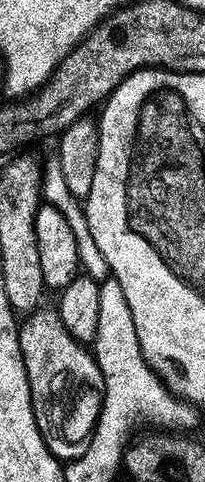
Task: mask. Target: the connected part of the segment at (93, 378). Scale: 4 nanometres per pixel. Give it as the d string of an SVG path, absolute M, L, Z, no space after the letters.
M36 310L26 317L27 321L22 321L19 330L19 345L21 346L21 354L25 358L25 370L29 378L29 394L31 395L31 405L33 406L33 418L37 422L37 430L41 430L41 438L45 442L45 446L51 451L52 455L60 462L70 462L75 459L81 458L87 449L87 441L90 440L92 432L95 430L95 423L99 420L99 412L103 408L103 375L97 366L94 355L90 351L87 352L82 343L76 342L71 339L71 336L65 330L65 326L61 322L58 311L51 310L51 312L42 312Z

